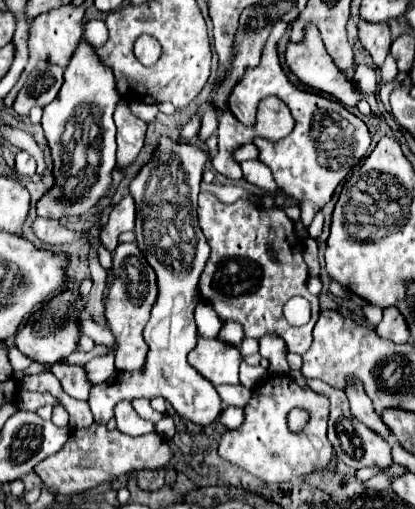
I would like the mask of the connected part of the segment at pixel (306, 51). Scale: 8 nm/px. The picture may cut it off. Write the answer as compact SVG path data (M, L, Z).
M306 24L306 34L302 38L302 42L298 44L288 44L286 46L286 66L290 68L290 72L306 86L322 92L322 94L328 94L332 98L336 98L346 108L354 108L360 102L360 98L364 98L364 94L360 92L360 88L346 78L346 74L342 70L338 70L338 66L334 62L330 62L330 56L322 44L322 38L320 38L320 32L318 28L314 28L314 24Z

